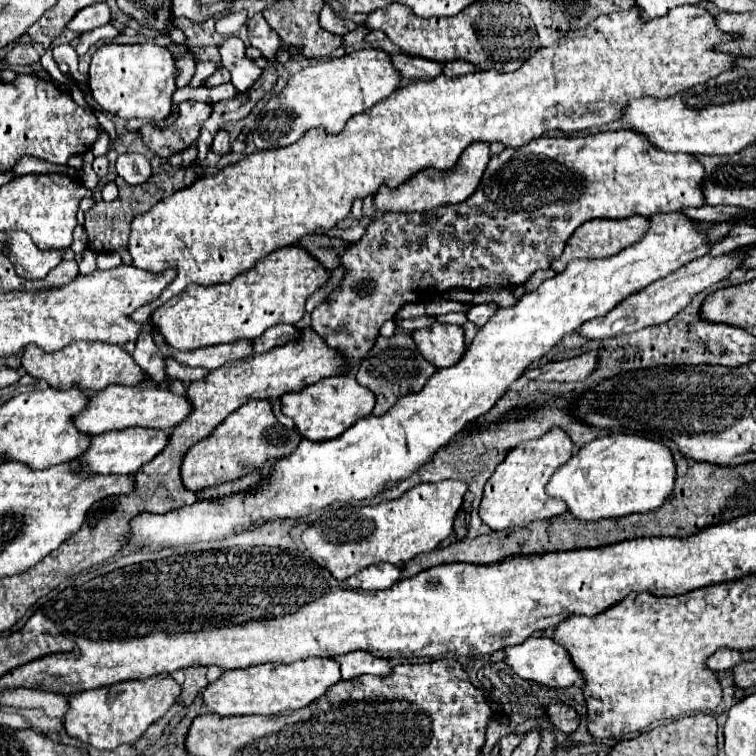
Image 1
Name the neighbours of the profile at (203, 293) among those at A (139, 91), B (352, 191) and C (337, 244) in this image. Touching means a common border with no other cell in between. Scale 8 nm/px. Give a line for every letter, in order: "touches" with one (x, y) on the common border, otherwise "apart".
A: apart
B: touches (219, 282)
C: touches (314, 256)

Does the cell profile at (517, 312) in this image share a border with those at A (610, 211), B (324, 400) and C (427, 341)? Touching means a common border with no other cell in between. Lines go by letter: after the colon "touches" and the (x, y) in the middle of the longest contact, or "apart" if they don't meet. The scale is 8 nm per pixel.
A: touches (665, 213)
B: touches (341, 434)
C: touches (456, 363)

